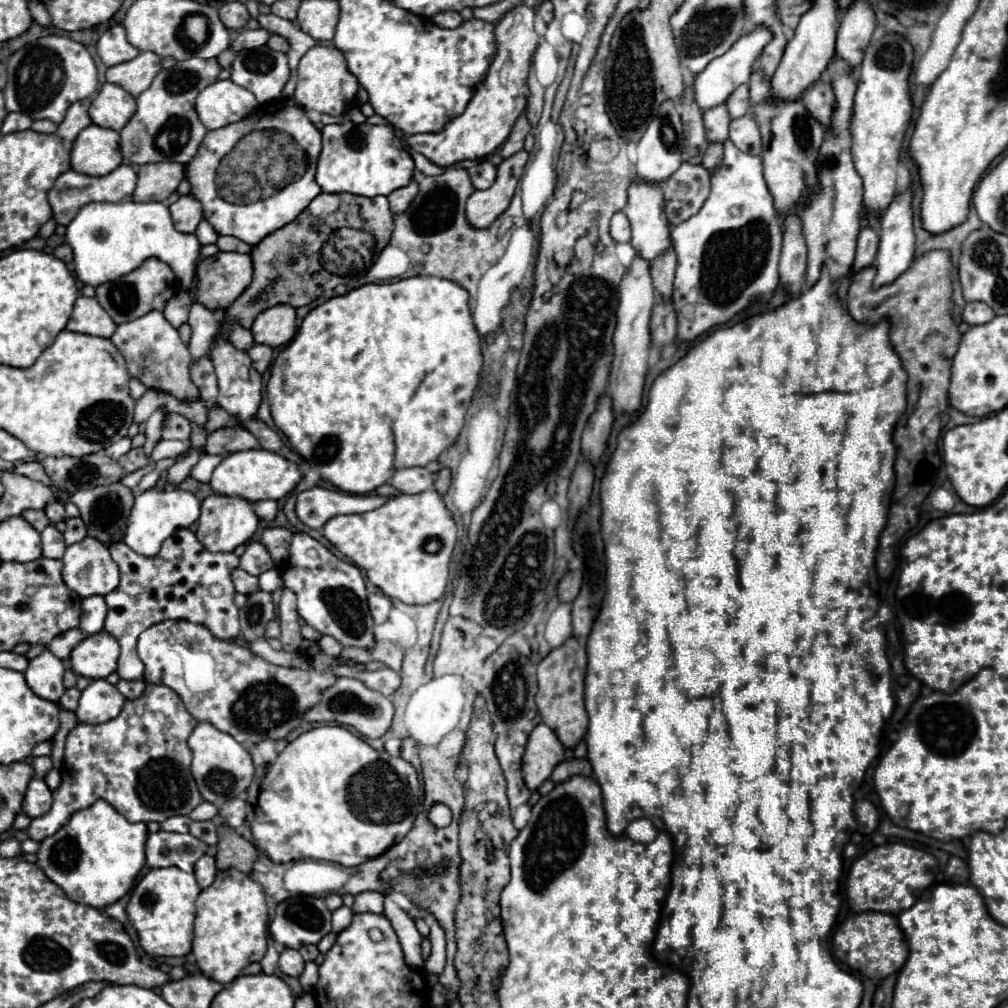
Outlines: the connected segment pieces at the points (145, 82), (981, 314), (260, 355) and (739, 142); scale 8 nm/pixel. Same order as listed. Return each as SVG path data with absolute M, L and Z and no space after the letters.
M139 52L137 58L107 68L107 82L119 84L131 96L139 96L151 86L155 74L161 70L161 58L155 52Z
M969 302L965 312L963 312L963 320L971 326L975 324L985 324L989 320L995 318L995 312L985 304L985 302Z
M253 344L249 350L249 356L253 360L253 366L257 372L265 372L273 360L273 348L267 344Z
M745 114L741 118L731 120L729 124L729 140L743 152L749 154L759 154L761 148L761 134L759 134L759 124L751 114Z

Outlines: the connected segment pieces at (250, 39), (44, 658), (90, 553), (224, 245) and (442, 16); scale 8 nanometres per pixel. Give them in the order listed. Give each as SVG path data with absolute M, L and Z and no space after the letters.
M259 28L259 30L239 30L235 36L233 36L233 48L235 50L245 50L245 48L259 48L263 46L267 40L271 38L271 32L265 30L265 28Z
M49 650L39 654L29 662L29 668L25 670L25 678L29 688L43 700L59 702L59 698L65 692L63 686L63 672L65 664L55 658Z
M85 538L77 544L67 546L65 556L63 556L63 580L65 584L77 592L81 598L87 598L91 594L99 594L105 596L111 590L115 590L115 586L119 584L119 568L117 564L111 560L109 548L103 546L103 542L95 542L95 538Z
M219 236L219 240L215 244L223 252L251 252L251 246L247 246L245 242L241 242L239 238L233 238L233 236Z
M439 12L433 16L433 22L437 26L443 26L443 28L455 28L463 22L463 18L459 12Z

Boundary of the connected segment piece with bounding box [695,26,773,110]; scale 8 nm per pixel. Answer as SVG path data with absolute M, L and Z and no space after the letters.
M755 26L753 30L749 30L747 34L743 34L723 56L711 60L707 64L707 68L697 74L697 80L695 80L695 100L699 102L701 110L707 110L711 106L717 106L717 104L725 102L729 98L729 94L739 84L749 82L753 62L759 58L761 50L771 42L771 38L773 38L773 32L767 26Z

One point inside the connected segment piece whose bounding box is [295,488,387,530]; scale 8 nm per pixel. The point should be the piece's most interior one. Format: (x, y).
(314, 507)

